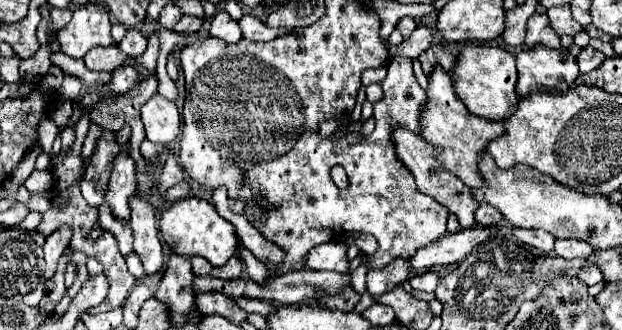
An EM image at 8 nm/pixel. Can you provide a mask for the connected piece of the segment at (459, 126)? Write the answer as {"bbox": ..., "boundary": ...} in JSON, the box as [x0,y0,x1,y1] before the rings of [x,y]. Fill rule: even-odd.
{"bbox":[422,68,506,188],"boundary":[[[440,68],[432,72],[426,94],[428,94],[428,102],[424,104],[422,110],[422,138],[438,148],[436,156],[440,158],[446,170],[456,174],[470,188],[484,186],[484,178],[480,178],[480,170],[478,170],[478,160],[480,154],[486,152],[488,142],[500,138],[506,132],[504,122],[494,122],[470,114],[468,108],[462,102],[458,102],[456,92],[452,90],[452,78]]]}

